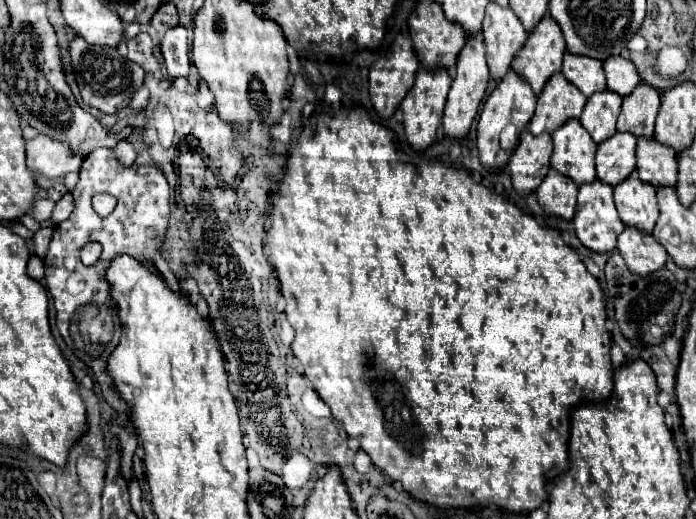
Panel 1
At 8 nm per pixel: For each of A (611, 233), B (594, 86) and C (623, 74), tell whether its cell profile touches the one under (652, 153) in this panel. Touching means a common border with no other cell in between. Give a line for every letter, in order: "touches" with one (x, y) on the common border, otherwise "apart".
A: apart
B: apart
C: apart

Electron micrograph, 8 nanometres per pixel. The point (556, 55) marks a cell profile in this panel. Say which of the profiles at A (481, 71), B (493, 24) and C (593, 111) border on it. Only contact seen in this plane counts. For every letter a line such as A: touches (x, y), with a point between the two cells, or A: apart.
A: apart
B: touches (519, 50)
C: apart

